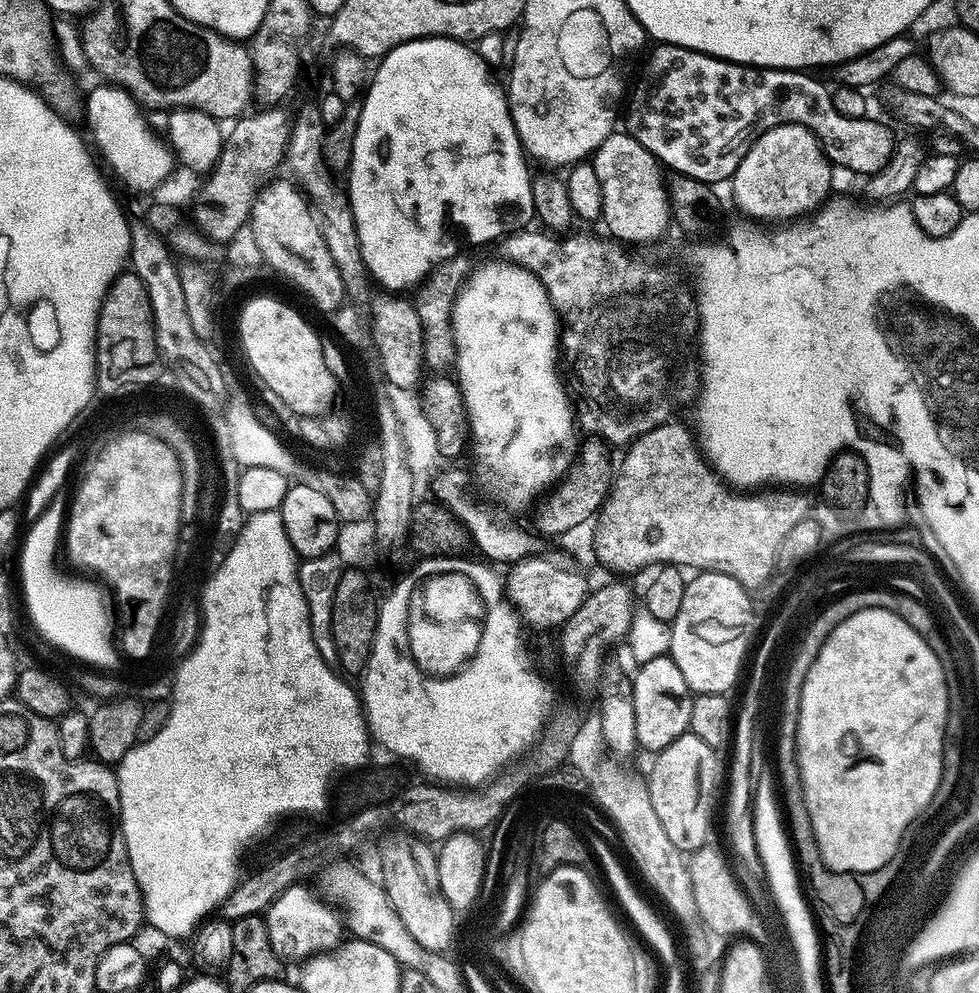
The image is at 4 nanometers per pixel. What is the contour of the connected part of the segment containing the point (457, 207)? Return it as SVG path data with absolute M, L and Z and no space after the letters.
M428 36L425 40L411 40L405 44L399 44L394 50L387 52L379 61L380 64L375 65L374 71L370 76L370 83L367 85L366 91L363 93L362 99L364 105L362 106L362 118L358 118L358 134L354 138L354 154L352 155L352 163L348 165L346 169L346 175L348 175L348 184L346 183L346 191L349 200L349 205L353 210L354 222L357 226L358 244L361 247L362 262L368 269L368 275L378 285L381 284L381 289L387 290L392 294L400 294L405 290L403 288L409 288L409 290L415 289L425 278L432 269L437 268L444 260L451 260L453 256L457 255L461 251L460 240L456 235L461 232L466 239L472 244L488 244L491 240L499 241L501 238L507 237L509 234L519 232L529 227L528 223L533 223L536 211L534 210L534 194L532 193L532 178L533 173L528 172L528 164L530 165L529 157L526 155L524 148L520 144L520 139L516 133L516 127L512 121L512 111L508 109L508 98L505 89L498 81L492 77L492 72L489 61L483 60L480 57L479 51L471 43L462 40L451 40L445 36Z

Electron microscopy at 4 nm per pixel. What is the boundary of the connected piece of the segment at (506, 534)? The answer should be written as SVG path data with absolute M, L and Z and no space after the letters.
M448 470L443 476L437 481L436 485L432 488L433 497L445 505L449 510L458 517L458 519L463 523L467 528L468 533L471 536L471 541L475 546L475 549L478 548L485 556L483 556L487 561L499 564L498 562L506 562L505 564L513 564L520 560L538 558L542 555L545 555L545 552L548 548L549 541L533 531L526 531L522 528L512 526L507 520L500 514L490 512L481 506L468 494L468 480L470 484L470 478L460 470Z

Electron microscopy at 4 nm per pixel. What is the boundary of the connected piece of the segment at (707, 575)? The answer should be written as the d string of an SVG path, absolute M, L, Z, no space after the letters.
M700 570L693 576L685 586L682 606L670 623L670 655L693 693L728 694L740 676L744 655L749 655L748 643L756 628L751 595L749 589L726 574Z

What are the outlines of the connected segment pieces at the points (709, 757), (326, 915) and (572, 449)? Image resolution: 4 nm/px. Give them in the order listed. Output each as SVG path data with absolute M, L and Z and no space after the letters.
M689 730L683 732L678 738L674 738L674 742L670 742L670 746L666 746L662 751L655 753L653 760L656 761L653 762L652 769L646 772L646 783L650 794L650 803L654 805L654 814L658 814L658 822L662 822L662 830L666 830L670 842L674 842L676 849L683 854L691 854L709 843L708 831L712 828L712 803L716 800L716 783L720 780L720 764L716 761L716 756L718 756L717 749L706 746L706 742L702 742L702 738L698 738Z
M299 882L288 888L263 913L270 946L274 954L278 954L284 962L303 961L309 956L335 948L342 940L342 922L337 913L304 886Z
M499 258L500 260L488 260L485 264L480 264L471 269L469 271L465 281L460 285L460 291L456 293L456 300L452 303L452 347L454 349L454 365L456 364L456 372L454 371L454 379L457 384L460 385L460 393L462 394L462 398L464 399L464 415L466 417L466 432L470 437L470 450L472 446L472 456L476 459L476 478L474 474L474 480L481 484L482 487L485 488L486 491L489 492L490 495L493 496L494 499L497 500L500 504L505 504L508 508L513 508L514 511L520 512L524 507L527 506L528 503L531 502L535 496L540 496L544 492L544 488L551 489L553 486L559 485L561 481L565 479L569 475L570 469L573 467L574 461L578 455L578 435L576 436L576 432L578 433L578 417L574 411L573 401L570 399L569 389L566 387L565 381L564 384L560 381L560 372L562 376L562 368L561 368L561 360L562 360L562 349L560 347L560 333L562 331L561 321L558 319L556 314L556 308L550 302L550 298L548 297L548 291L546 290L546 286L541 282L541 280L536 277L530 270L524 268L520 264L515 264L511 260L507 258Z

